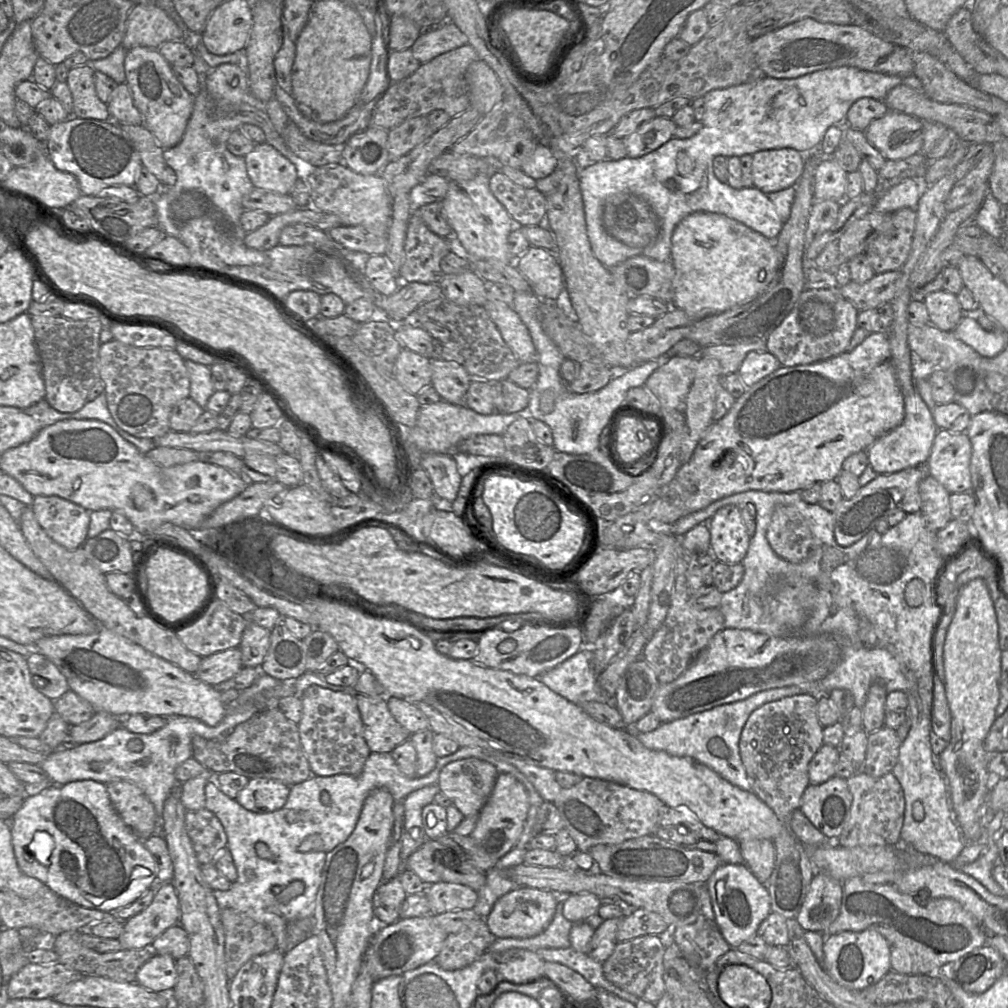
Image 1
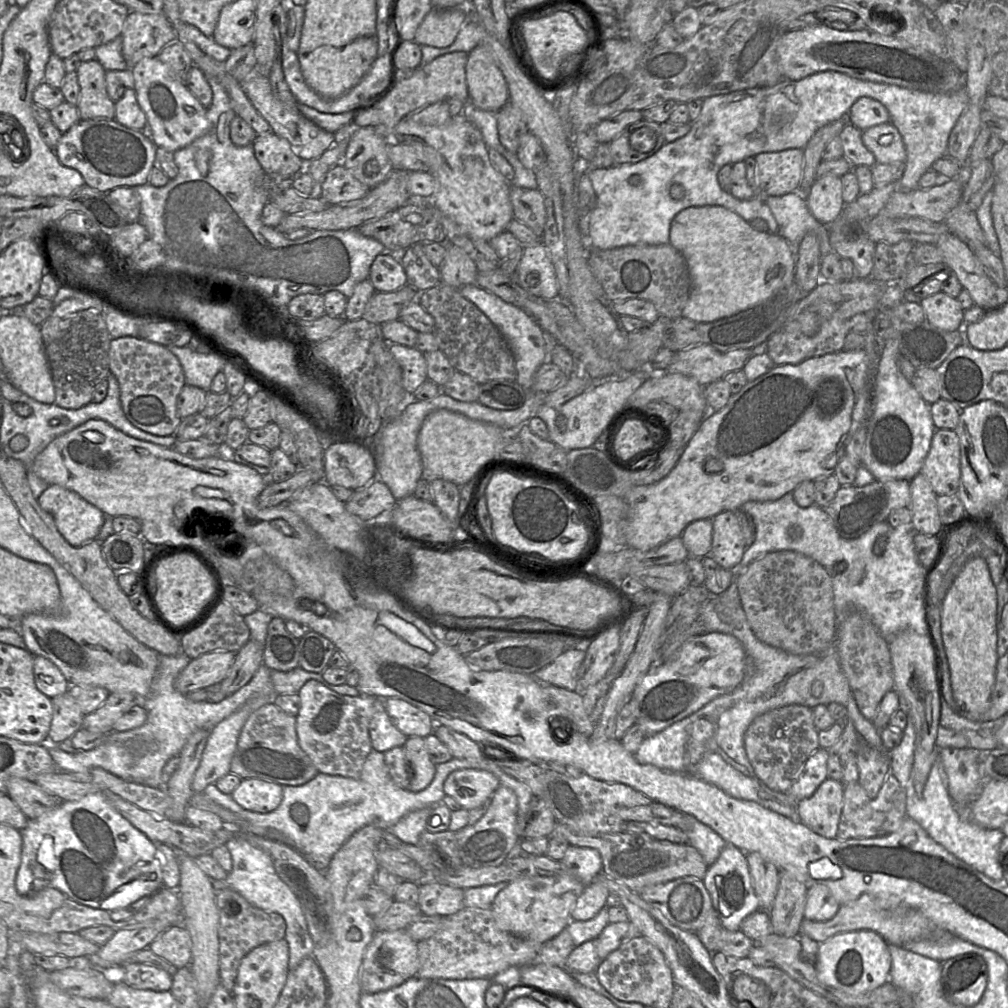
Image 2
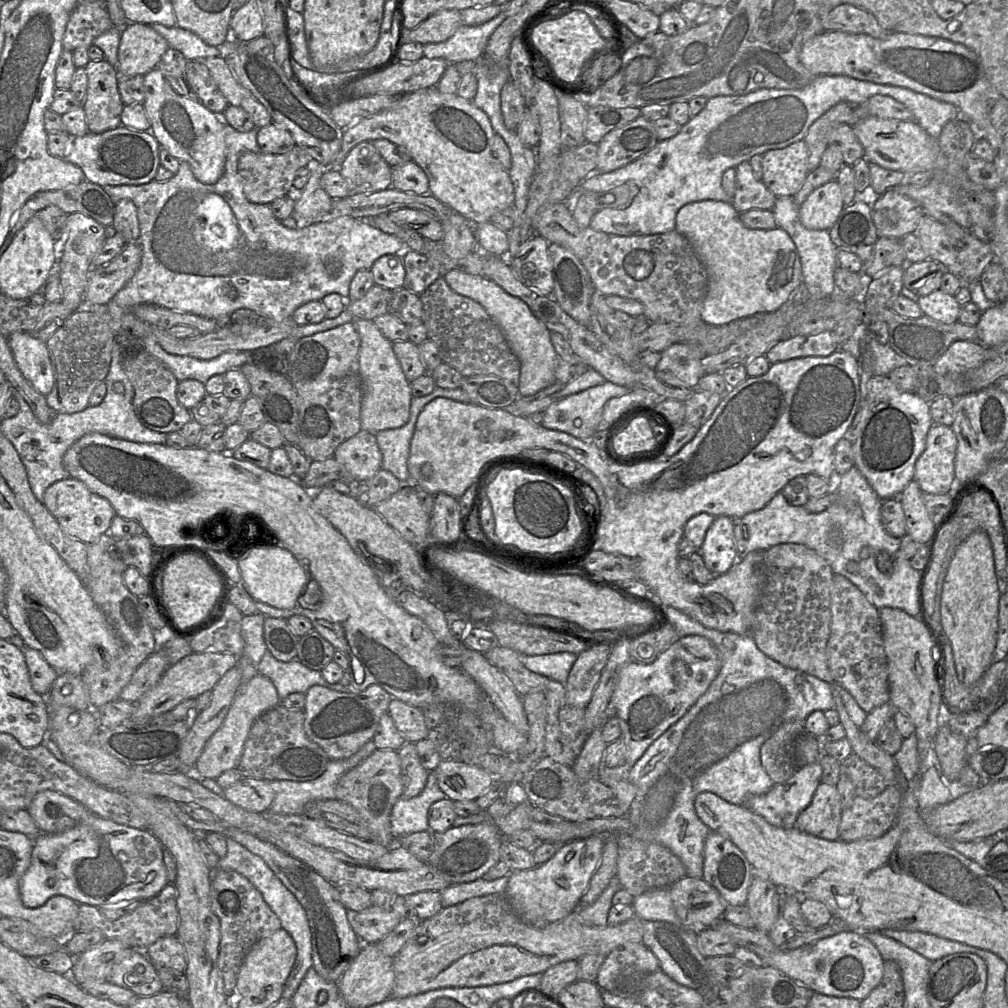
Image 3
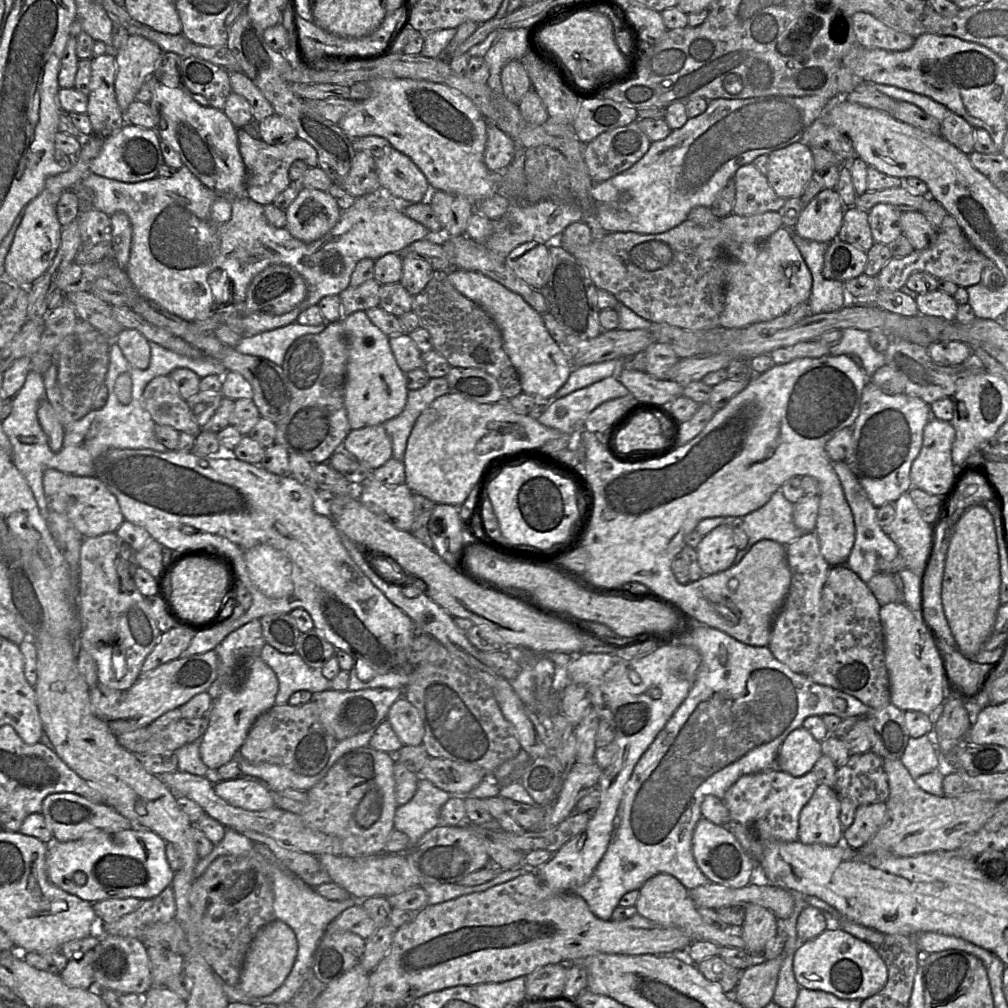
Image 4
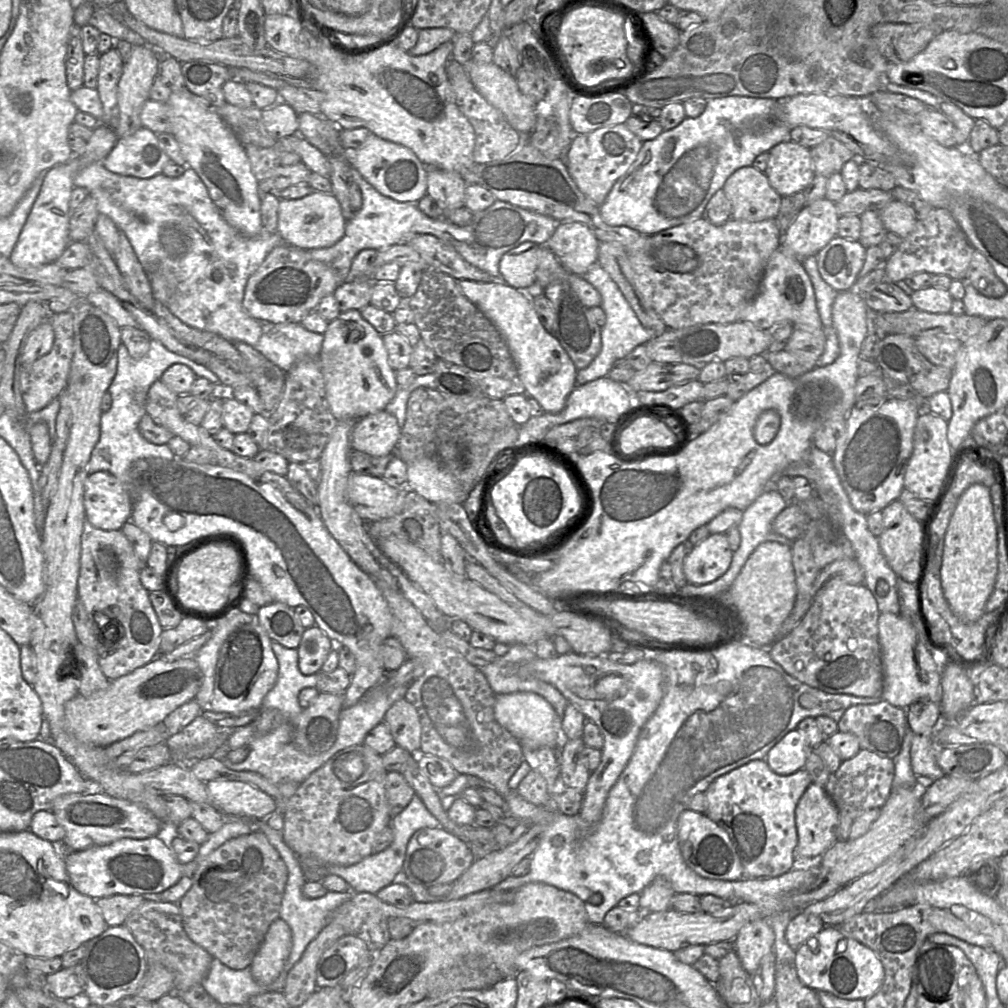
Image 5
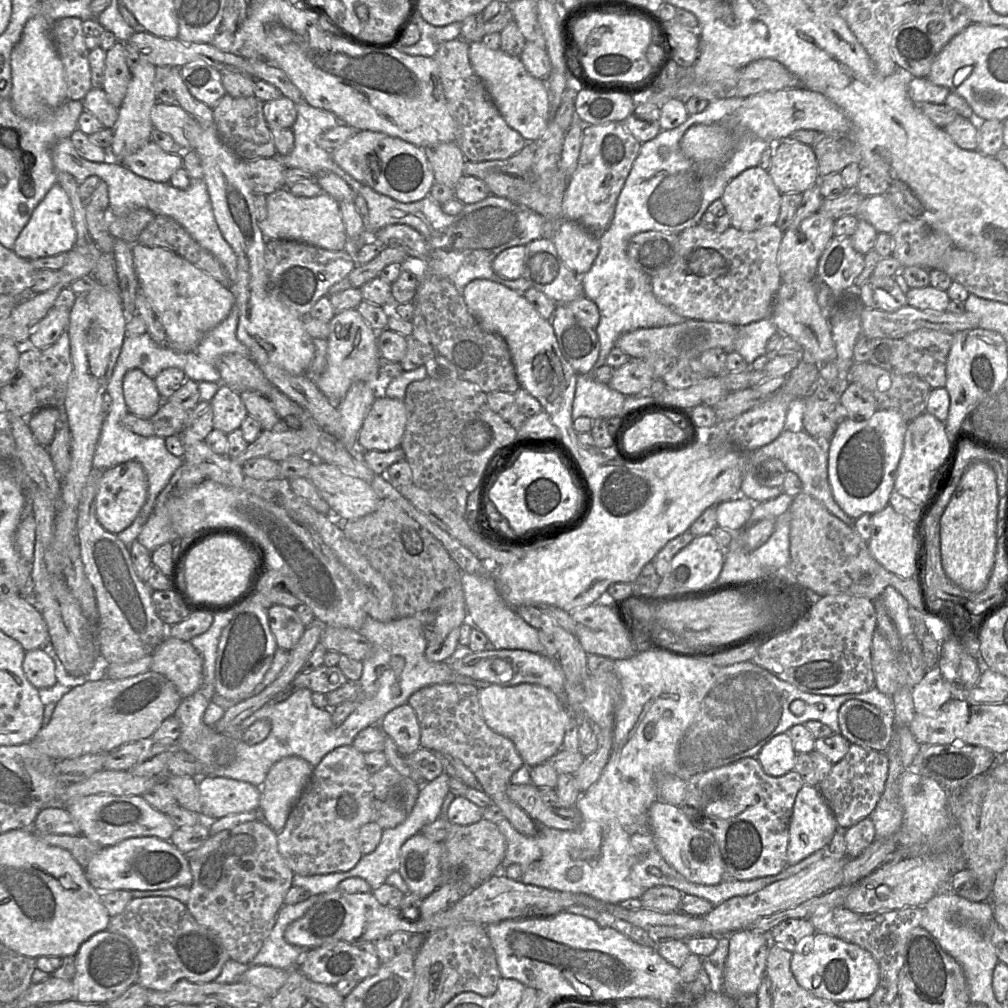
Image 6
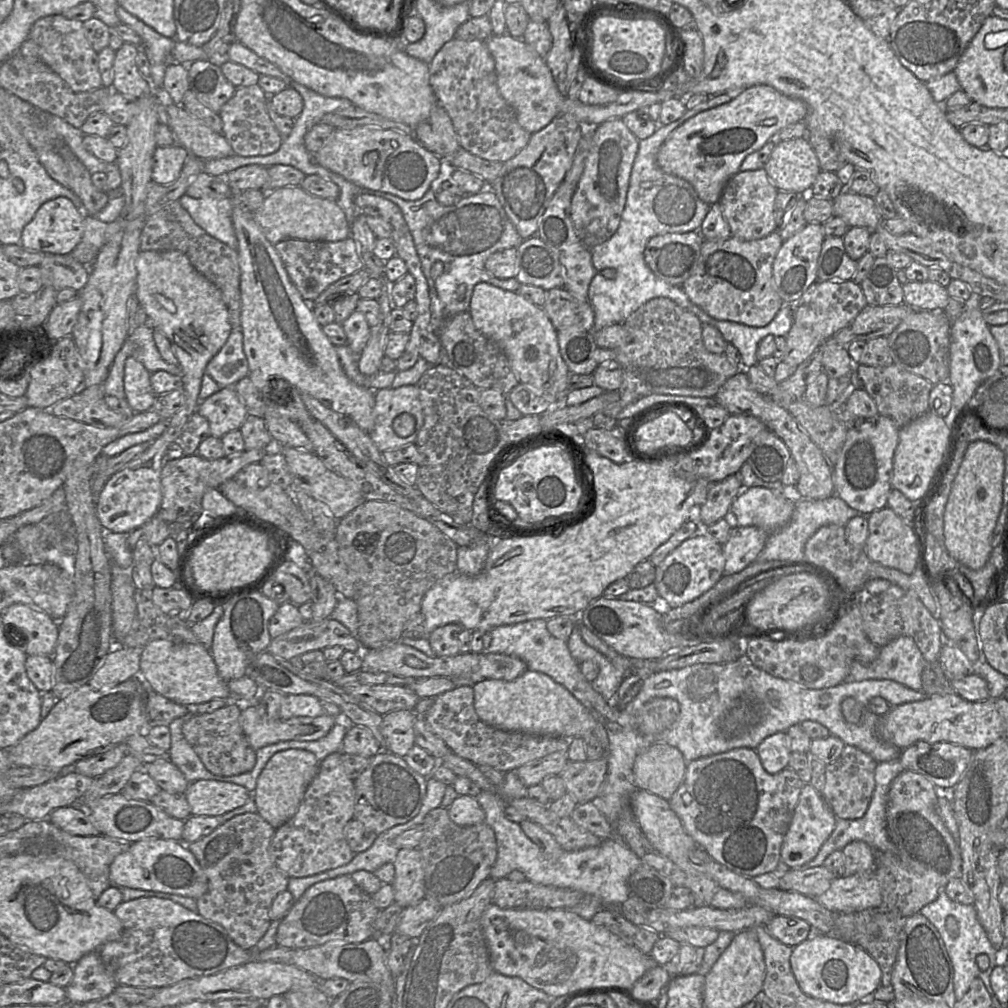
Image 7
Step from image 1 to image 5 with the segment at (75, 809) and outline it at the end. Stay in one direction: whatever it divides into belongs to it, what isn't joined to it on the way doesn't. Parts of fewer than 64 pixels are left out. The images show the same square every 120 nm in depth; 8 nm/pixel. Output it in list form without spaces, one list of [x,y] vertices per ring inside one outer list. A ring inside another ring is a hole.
[[[163,824],[157,836],[146,839],[123,838],[107,845],[85,850],[69,851],[64,855],[66,871],[73,887],[94,900],[115,894],[153,894],[173,886],[184,874],[181,865],[170,848],[175,828]]]

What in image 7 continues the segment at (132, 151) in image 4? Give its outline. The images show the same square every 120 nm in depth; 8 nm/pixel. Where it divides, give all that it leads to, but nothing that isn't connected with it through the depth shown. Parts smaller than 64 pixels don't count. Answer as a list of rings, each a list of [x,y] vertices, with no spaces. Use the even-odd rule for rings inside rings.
[[[179,144],[156,147],[153,156],[152,183],[168,185],[175,182],[188,158],[187,150]]]

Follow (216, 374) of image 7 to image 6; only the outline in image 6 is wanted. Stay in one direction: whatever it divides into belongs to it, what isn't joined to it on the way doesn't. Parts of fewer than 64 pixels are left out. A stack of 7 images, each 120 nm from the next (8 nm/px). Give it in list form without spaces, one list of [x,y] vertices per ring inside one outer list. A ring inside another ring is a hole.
[[[234,304],[228,316],[201,340],[195,350],[198,357],[216,367],[216,361],[224,354],[249,356],[249,349],[237,338],[238,322],[239,310]]]

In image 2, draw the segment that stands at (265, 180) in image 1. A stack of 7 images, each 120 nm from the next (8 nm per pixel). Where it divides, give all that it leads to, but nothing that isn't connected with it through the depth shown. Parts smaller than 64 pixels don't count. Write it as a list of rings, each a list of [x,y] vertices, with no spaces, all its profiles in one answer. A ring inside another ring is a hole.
[[[269,131],[259,134],[253,142],[255,158],[266,174],[293,179],[306,164],[294,154],[289,142]]]

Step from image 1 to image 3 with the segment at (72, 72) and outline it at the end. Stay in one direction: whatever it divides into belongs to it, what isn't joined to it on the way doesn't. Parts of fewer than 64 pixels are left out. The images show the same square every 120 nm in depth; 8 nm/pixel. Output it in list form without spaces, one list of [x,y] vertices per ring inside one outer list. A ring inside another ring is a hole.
[[[89,60],[84,67],[87,90],[82,102],[88,131],[99,134],[121,125],[123,102],[117,85],[117,70],[107,60]]]

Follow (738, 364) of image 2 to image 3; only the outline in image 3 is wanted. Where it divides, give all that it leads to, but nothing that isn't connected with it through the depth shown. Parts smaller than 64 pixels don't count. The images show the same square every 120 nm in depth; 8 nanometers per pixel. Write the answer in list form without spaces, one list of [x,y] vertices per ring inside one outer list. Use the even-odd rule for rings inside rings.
[[[673,344],[661,352],[661,359],[655,368],[656,376],[672,386],[698,388],[698,382],[705,374],[702,366],[705,356],[698,344]]]

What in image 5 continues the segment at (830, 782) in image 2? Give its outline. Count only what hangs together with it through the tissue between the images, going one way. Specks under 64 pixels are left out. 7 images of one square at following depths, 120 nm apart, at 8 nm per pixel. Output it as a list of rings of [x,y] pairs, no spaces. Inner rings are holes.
[[[813,782],[798,801],[795,811],[797,846],[795,848],[795,869],[811,869],[816,860],[837,841],[839,811],[823,787]]]

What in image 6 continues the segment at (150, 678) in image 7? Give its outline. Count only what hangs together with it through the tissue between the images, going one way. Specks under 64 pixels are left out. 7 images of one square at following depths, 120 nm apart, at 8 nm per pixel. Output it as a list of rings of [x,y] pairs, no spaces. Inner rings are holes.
[[[168,637],[151,657],[150,670],[168,678],[183,698],[199,690],[203,680],[203,662],[190,642]]]

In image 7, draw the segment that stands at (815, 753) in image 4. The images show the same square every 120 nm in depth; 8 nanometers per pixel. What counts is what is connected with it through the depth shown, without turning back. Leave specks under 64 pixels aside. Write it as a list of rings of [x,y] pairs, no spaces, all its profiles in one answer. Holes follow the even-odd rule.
[[[777,732],[765,738],[756,748],[764,769],[775,774],[789,767],[791,750],[786,732]]]

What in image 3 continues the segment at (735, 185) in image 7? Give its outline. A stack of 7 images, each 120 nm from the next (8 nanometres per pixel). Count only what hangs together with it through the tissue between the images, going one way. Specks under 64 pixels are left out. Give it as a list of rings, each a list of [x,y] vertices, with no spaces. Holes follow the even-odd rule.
[[[748,161],[736,167],[736,190],[732,198],[732,205],[739,214],[752,209],[771,210],[776,199],[777,197],[766,185],[755,178]]]

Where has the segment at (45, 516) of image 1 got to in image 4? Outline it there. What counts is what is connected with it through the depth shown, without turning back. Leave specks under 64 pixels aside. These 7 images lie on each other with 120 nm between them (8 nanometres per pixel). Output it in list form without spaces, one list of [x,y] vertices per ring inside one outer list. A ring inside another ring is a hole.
[[[47,469],[43,475],[43,488],[49,509],[66,516],[84,538],[115,532],[125,520],[115,495],[94,475],[76,476]]]

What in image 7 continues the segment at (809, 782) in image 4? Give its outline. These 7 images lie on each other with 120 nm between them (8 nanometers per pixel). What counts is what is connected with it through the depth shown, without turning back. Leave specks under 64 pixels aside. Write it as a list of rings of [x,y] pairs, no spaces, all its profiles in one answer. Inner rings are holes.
[[[739,747],[687,762],[684,779],[668,800],[685,831],[718,863],[749,878],[778,869],[781,847],[804,782],[791,768],[768,773],[755,749]]]

